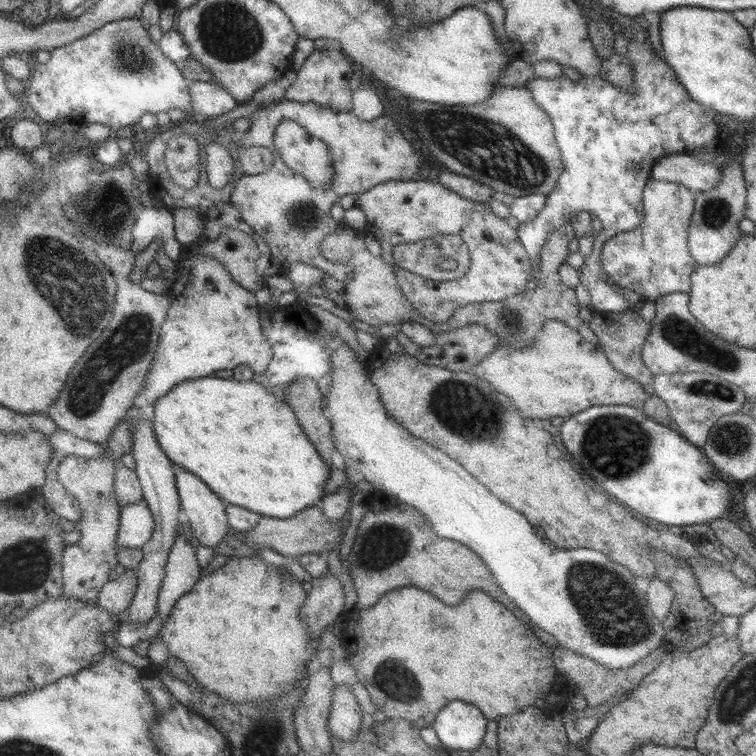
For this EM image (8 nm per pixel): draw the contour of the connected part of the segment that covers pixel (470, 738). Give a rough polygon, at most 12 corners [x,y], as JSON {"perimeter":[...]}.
{"perimeter":[[453,700],[430,727],[441,746],[472,751],[486,721],[475,706]]}

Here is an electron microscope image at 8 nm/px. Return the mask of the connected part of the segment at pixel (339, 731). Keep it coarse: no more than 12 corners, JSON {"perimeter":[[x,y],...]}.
{"perimeter":[[347,683],[334,685],[327,730],[351,741],[361,711]]}

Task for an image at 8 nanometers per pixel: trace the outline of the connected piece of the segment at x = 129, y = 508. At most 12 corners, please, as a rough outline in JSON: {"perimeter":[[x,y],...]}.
{"perimeter":[[143,500],[121,506],[116,550],[140,549],[154,518]]}

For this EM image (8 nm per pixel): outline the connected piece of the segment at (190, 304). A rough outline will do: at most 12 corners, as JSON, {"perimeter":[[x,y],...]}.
{"perimeter":[[218,260],[177,261],[139,391],[265,372],[254,293]]}

